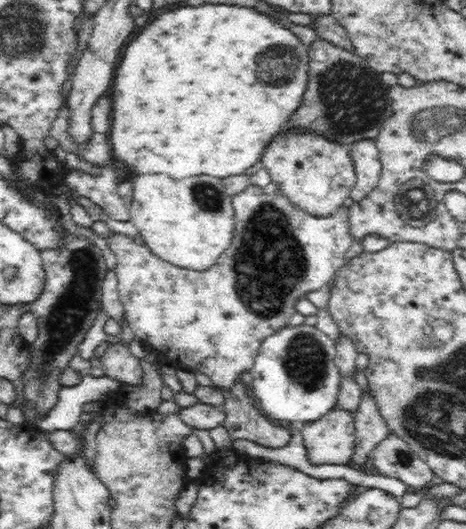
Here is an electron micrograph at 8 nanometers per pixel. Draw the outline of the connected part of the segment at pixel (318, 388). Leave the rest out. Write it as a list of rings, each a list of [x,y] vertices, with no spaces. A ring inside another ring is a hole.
[[[286,325],[264,337],[250,372],[253,376],[255,396],[270,417],[301,425],[323,417],[336,404],[341,374],[335,363],[335,344],[336,342],[316,325]]]

